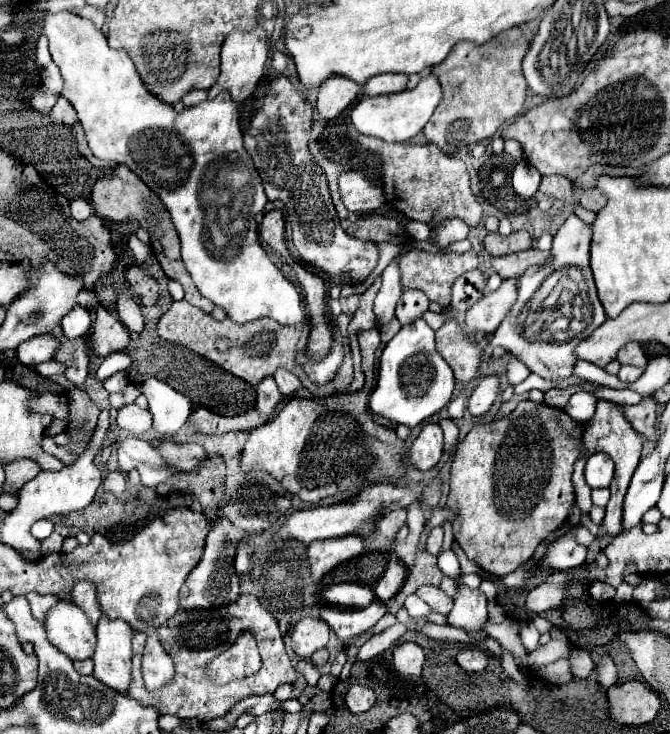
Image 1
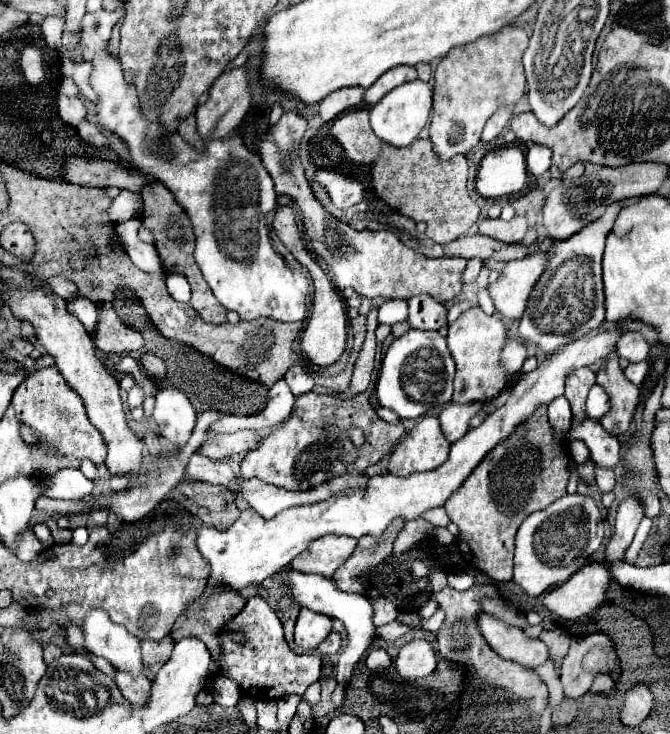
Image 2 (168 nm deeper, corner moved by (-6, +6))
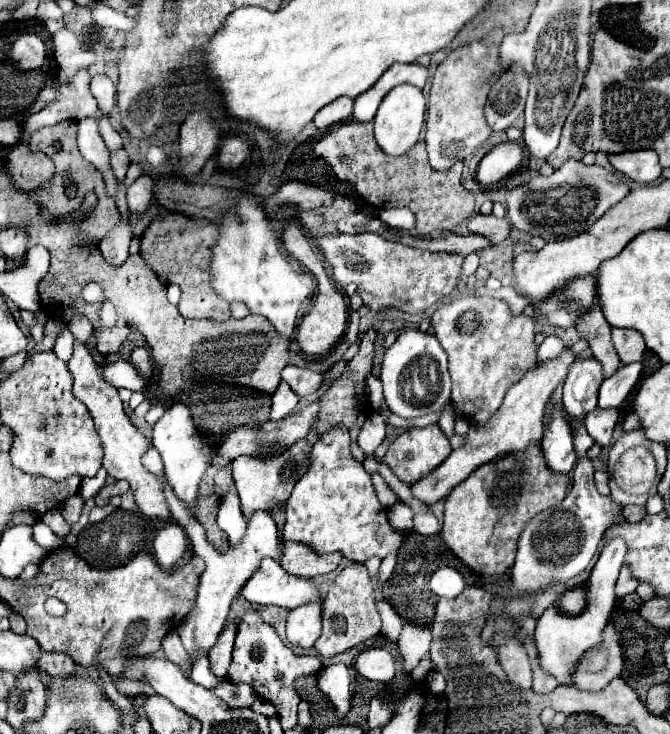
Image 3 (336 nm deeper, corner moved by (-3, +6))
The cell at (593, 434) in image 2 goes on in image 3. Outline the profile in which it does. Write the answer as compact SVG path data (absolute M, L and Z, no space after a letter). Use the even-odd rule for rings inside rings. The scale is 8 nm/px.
M598 407L590 413L586 413L584 427L590 433L590 437L604 447L612 439L612 431L614 431L616 421L618 421L618 409L600 409Z

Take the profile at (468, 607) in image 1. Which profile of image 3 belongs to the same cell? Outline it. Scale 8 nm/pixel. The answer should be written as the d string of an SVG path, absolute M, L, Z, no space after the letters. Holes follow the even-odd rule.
M506 637L502 647L498 649L498 657L500 657L502 669L506 671L512 683L516 683L522 689L532 687L532 667L524 647L520 647L512 637Z

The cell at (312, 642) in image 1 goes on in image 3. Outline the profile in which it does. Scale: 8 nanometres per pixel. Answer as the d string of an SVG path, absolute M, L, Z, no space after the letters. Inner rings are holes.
M308 603L290 611L286 621L288 641L300 649L310 649L322 633L320 605Z

